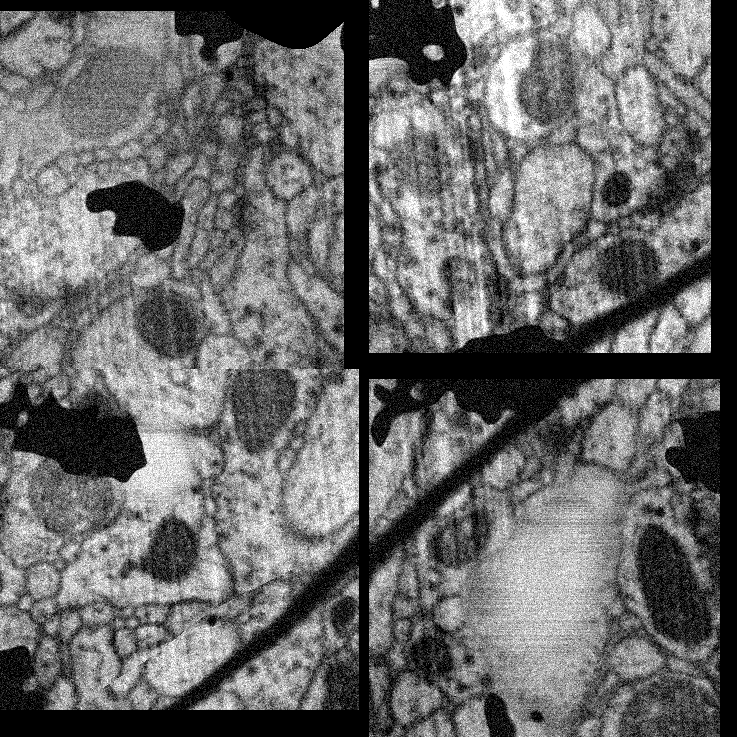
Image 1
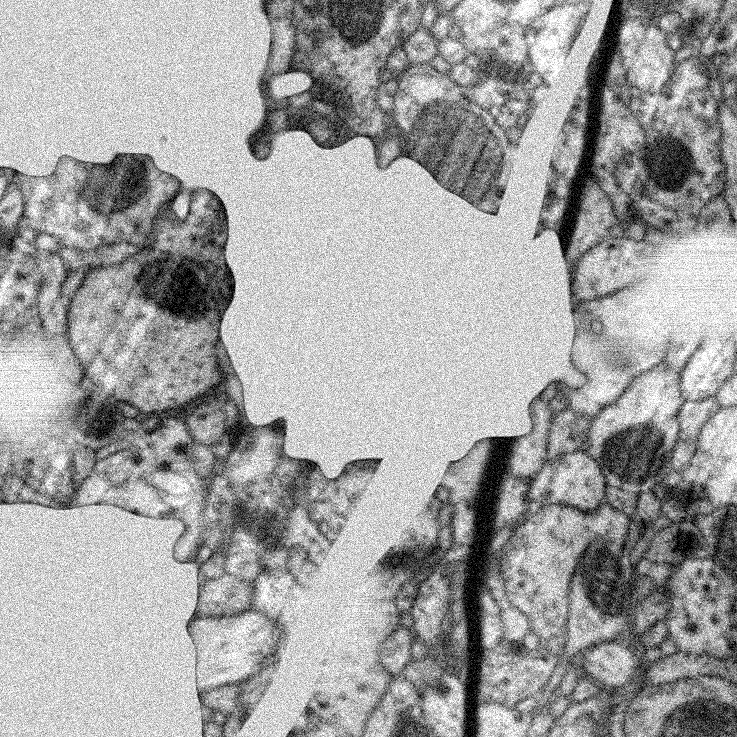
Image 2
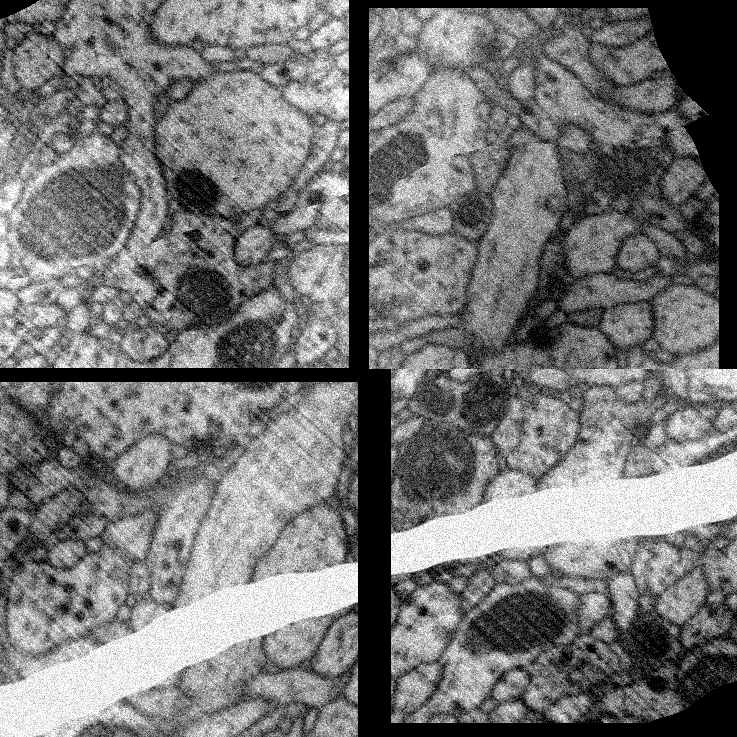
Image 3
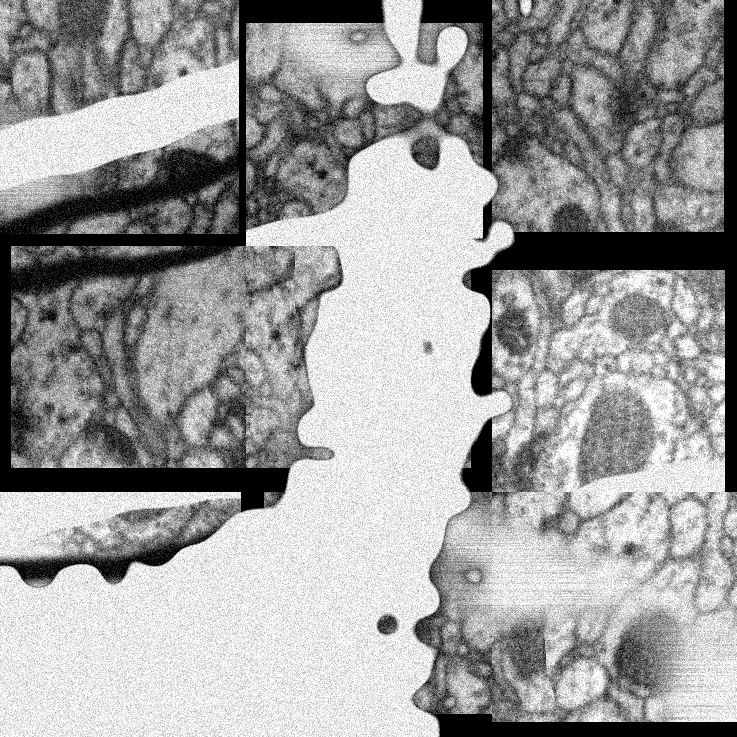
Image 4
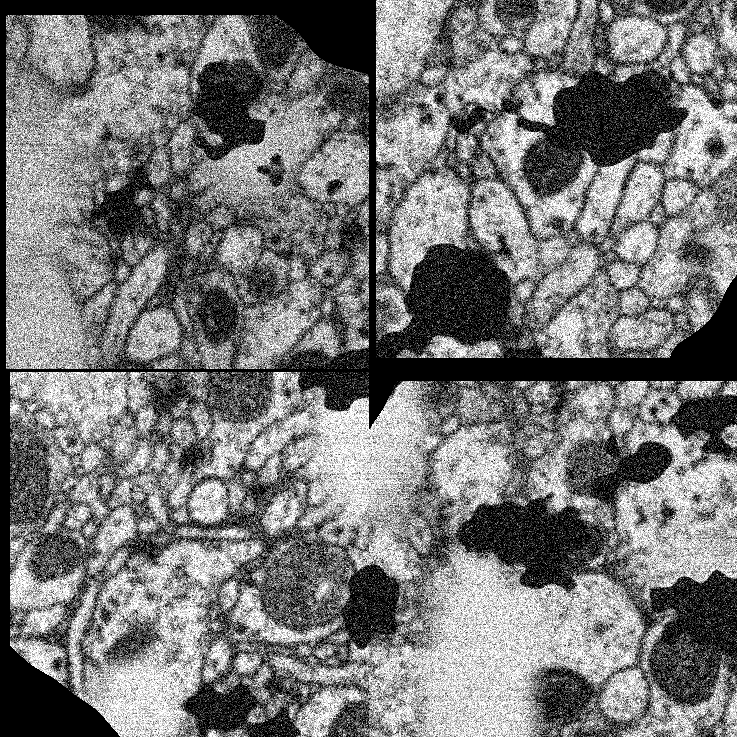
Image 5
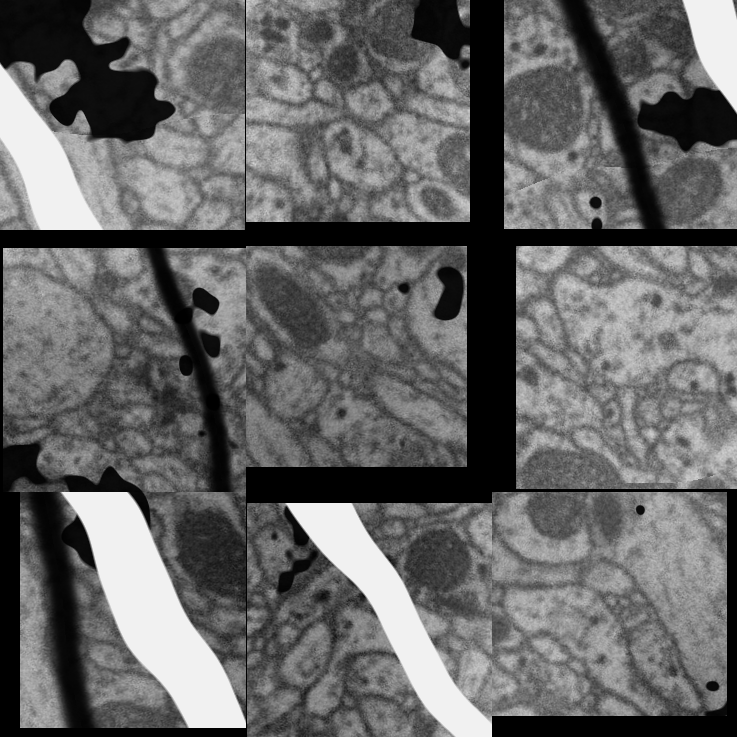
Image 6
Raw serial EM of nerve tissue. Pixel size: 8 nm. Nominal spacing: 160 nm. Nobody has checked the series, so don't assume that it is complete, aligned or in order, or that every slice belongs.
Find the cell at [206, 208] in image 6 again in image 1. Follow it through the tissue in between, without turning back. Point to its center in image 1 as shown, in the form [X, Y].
[411, 697]

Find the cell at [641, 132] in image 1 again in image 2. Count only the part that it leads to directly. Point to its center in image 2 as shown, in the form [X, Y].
[647, 64]

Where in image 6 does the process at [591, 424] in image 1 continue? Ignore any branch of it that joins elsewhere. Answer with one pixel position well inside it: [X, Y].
[209, 549]

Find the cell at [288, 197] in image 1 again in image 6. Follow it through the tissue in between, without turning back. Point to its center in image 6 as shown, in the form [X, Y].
[697, 376]

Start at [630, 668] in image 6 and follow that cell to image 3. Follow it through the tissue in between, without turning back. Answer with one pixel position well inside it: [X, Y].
[45, 607]

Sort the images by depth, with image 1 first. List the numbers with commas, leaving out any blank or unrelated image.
1, 5, 2, 4, 3, 6

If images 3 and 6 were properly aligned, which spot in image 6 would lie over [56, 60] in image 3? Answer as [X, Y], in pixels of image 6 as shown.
[313, 391]

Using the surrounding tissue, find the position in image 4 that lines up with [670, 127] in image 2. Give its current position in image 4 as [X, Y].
[188, 142]

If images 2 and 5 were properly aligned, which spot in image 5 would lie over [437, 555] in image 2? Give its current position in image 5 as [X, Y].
[121, 261]

